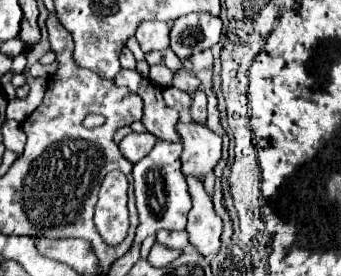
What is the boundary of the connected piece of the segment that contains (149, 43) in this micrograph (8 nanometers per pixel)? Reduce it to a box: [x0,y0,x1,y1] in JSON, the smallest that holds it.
[135,22,169,52]

